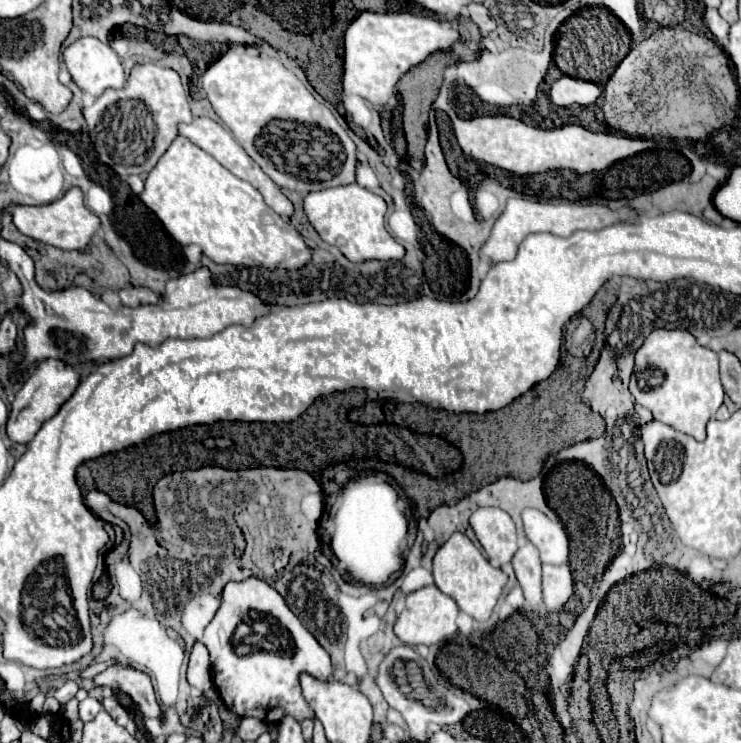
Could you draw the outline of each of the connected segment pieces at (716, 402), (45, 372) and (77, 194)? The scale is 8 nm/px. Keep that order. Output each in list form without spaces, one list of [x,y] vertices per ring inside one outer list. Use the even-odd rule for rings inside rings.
[[[657,328],[635,352],[635,370],[629,392],[663,424],[669,424],[695,440],[705,440],[705,424],[723,404],[719,358],[713,350],[701,346],[689,330]]]
[[[47,360],[45,364],[39,364],[37,370],[25,380],[23,388],[17,392],[11,404],[11,414],[7,420],[7,436],[15,444],[27,446],[41,428],[41,424],[49,420],[65,400],[69,400],[77,384],[79,384],[79,372],[75,368],[65,368],[63,364],[57,364],[57,360]]]
[[[71,188],[61,200],[55,200],[45,206],[11,204],[7,210],[13,216],[13,224],[21,234],[61,250],[83,250],[99,228],[99,218],[83,206],[83,192],[79,188]]]

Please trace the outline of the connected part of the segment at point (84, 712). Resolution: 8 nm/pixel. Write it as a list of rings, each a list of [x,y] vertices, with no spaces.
[[[87,696],[83,702],[79,702],[79,716],[81,716],[83,722],[89,722],[89,720],[93,720],[93,716],[95,716],[101,708],[103,708],[103,706],[101,706],[99,700]]]

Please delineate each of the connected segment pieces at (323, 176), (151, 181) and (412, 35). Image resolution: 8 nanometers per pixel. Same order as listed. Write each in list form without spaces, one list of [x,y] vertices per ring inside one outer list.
[[[235,44],[199,80],[221,122],[281,188],[305,194],[355,182],[357,152],[353,140],[331,110],[317,102],[303,82],[277,58],[251,56],[245,46]]]
[[[177,136],[175,140],[173,140],[173,144],[167,148],[167,152],[159,158],[159,162],[157,162],[157,166],[147,174],[147,180],[145,180],[145,190],[139,194],[139,198],[141,198],[141,202],[161,220],[161,224],[165,226],[165,230],[179,242],[179,244],[197,244],[201,250],[203,250],[203,254],[207,256],[207,258],[211,258],[213,262],[217,262],[217,264],[233,264],[233,266],[263,266],[263,268],[269,268],[269,270],[273,270],[273,268],[279,268],[279,266],[291,266],[293,264],[293,270],[295,268],[301,268],[301,264],[305,264],[307,260],[309,260],[309,246],[307,246],[307,242],[301,238],[301,234],[291,226],[291,224],[287,224],[281,216],[277,216],[277,212],[273,212],[265,202],[263,202],[263,196],[249,184],[249,182],[245,182],[245,180],[241,180],[241,178],[237,178],[237,176],[233,176],[227,168],[223,168],[213,156],[209,156],[207,152],[203,152],[199,146],[195,146],[191,140],[187,140],[185,136]]]
[[[361,12],[345,32],[343,94],[357,94],[375,106],[385,106],[395,92],[395,84],[411,66],[423,62],[435,50],[449,50],[457,40],[459,32],[439,20],[401,12]]]

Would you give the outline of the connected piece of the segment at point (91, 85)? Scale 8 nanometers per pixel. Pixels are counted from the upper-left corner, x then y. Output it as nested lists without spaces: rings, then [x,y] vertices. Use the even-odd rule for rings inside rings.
[[[91,36],[77,38],[73,44],[69,44],[63,50],[63,62],[65,62],[73,82],[83,92],[87,92],[91,96],[99,96],[107,88],[123,88],[125,86],[125,72],[123,72],[123,66],[121,66],[117,52],[109,44],[103,44],[97,38],[91,38]]]

